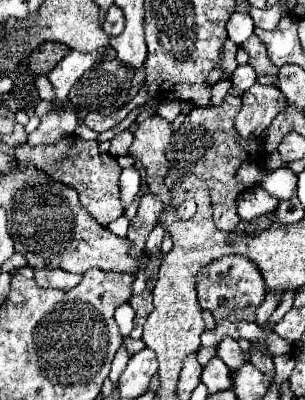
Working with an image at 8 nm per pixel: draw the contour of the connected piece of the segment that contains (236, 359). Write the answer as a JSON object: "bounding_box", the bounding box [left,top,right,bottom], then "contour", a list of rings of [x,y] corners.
{"bounding_box":[217,336,249,370],"contour":[[[229,336],[219,342],[219,346],[217,346],[217,356],[219,356],[231,370],[241,368],[241,366],[249,360],[249,354],[245,356],[245,354],[241,352],[241,348],[237,346],[237,340],[233,340],[233,338],[229,338]]]}

